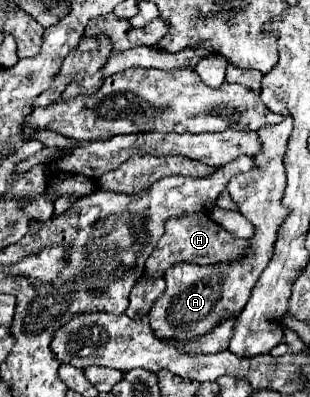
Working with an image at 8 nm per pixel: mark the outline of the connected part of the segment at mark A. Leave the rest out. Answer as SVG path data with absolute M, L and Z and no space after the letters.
M284 117L282 123L262 127L258 137L262 139L262 153L254 157L254 169L244 177L234 177L228 183L228 191L238 205L240 213L254 223L256 235L252 237L254 247L250 247L250 255L242 259L242 263L218 263L210 267L198 267L188 263L178 263L178 267L170 267L166 271L166 291L150 309L150 325L158 339L174 339L178 343L192 341L194 337L202 337L210 333L218 323L222 323L228 315L238 315L250 299L250 291L256 285L260 273L272 259L276 231L282 221L288 217L288 209L282 205L282 195L286 187L286 169L282 165L282 157L286 153L286 145L292 133L290 117Z

